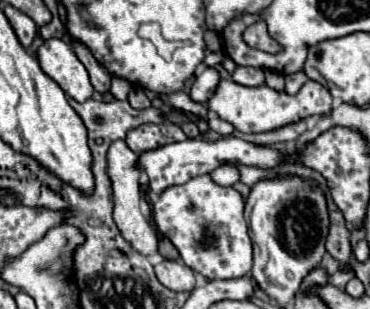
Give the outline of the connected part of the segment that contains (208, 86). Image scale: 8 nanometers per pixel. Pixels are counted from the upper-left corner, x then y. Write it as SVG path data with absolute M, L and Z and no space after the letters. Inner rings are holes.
M206 67L206 69L198 71L198 75L192 83L192 89L190 89L190 97L198 103L206 103L214 95L218 81L220 81L220 73L214 67Z

